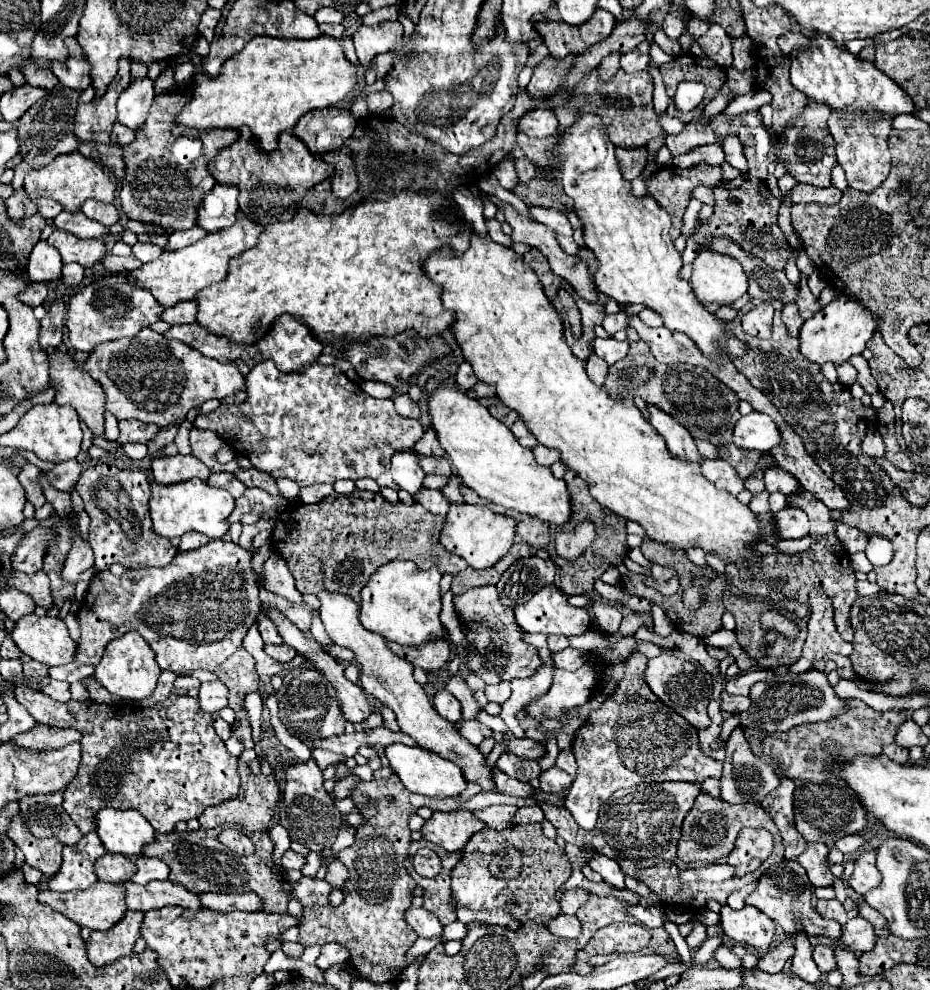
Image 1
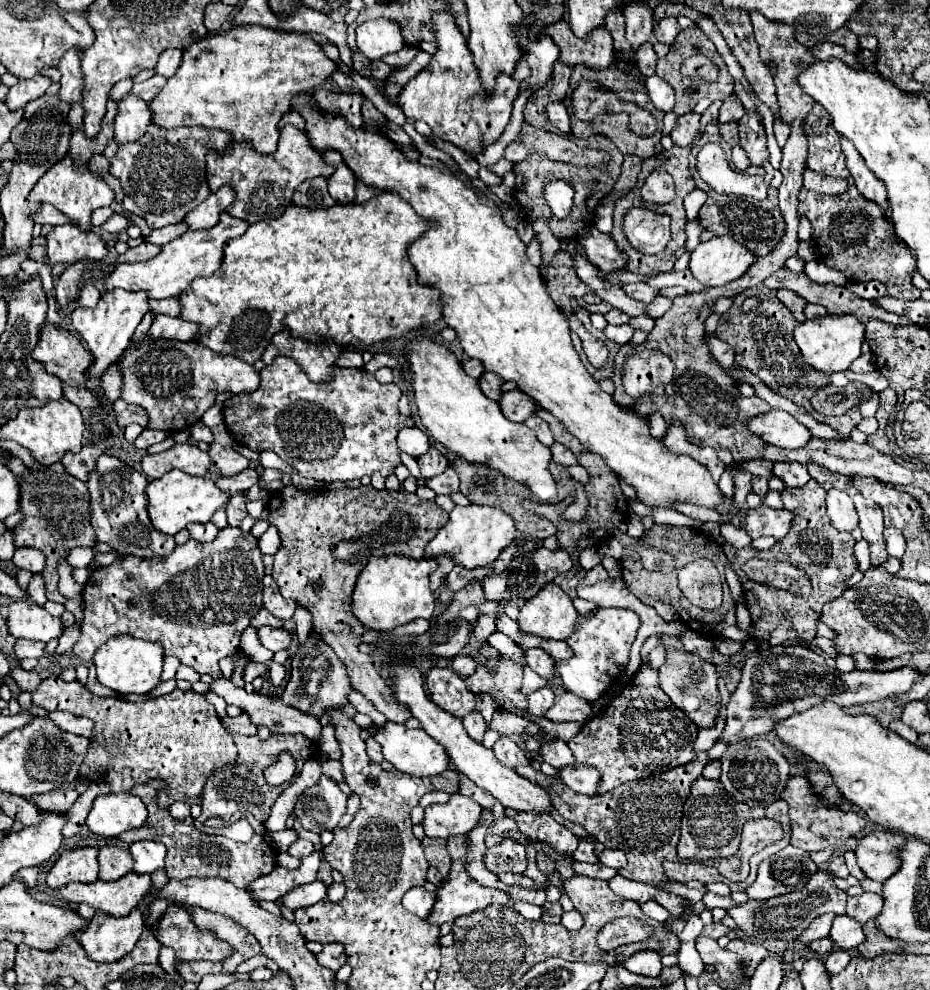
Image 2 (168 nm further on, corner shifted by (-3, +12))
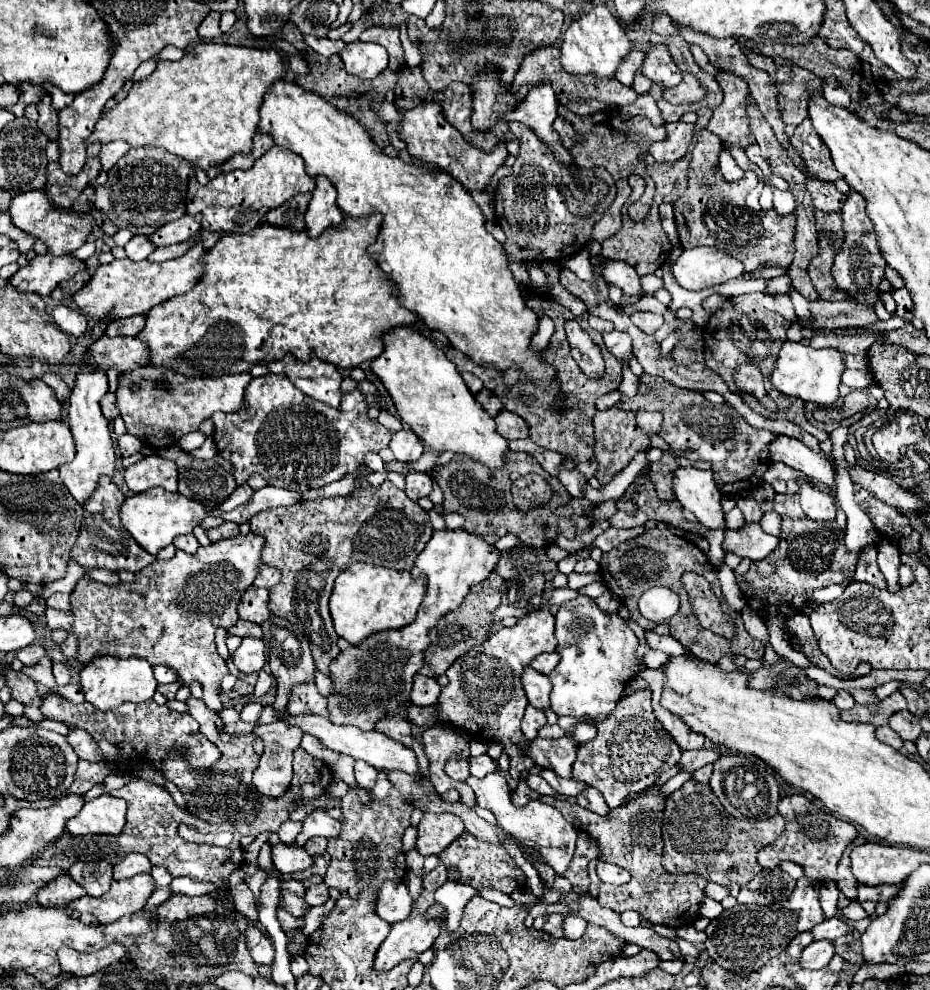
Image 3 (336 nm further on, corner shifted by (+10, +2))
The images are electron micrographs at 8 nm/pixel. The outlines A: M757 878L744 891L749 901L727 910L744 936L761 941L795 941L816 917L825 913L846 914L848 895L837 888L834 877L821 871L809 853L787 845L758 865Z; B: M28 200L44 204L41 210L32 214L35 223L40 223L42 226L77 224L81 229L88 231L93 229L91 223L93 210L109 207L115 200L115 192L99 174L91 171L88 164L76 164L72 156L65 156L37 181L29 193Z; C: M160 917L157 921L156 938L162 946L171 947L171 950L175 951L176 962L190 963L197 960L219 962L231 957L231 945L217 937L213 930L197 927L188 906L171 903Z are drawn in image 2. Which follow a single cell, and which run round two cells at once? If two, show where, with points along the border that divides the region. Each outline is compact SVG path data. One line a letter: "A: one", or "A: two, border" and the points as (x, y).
A: two, border (820, 870), (799, 889), (765, 900), (749, 900)
B: two, border (44, 204), (46, 202), (52, 204), (60, 212), (66, 214), (74, 223)
C: one

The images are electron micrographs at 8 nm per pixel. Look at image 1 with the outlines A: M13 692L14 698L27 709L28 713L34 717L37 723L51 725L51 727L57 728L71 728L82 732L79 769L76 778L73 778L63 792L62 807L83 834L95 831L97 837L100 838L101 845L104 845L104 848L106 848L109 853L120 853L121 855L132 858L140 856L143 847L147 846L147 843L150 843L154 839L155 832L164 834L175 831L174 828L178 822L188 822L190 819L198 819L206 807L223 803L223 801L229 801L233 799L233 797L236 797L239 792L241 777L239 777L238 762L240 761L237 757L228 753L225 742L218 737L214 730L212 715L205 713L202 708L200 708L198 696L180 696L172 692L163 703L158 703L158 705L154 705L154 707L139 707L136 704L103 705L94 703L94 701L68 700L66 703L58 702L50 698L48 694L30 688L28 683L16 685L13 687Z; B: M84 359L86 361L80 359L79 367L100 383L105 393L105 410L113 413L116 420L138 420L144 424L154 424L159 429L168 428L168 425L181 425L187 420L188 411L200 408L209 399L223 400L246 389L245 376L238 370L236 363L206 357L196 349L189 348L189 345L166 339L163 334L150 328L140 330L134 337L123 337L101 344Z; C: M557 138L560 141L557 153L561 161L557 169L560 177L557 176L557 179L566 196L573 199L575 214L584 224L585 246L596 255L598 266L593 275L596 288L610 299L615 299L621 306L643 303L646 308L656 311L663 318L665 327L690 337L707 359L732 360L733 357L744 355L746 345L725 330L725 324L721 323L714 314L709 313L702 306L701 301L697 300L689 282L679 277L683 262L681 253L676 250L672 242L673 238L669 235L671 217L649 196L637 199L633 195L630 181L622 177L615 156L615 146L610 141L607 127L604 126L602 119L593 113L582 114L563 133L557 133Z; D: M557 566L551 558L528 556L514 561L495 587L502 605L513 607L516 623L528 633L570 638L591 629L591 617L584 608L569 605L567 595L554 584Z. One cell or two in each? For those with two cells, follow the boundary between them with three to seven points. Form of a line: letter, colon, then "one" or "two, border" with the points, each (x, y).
A: two, border (94, 830), (93, 816), (101, 808), (110, 807), (135, 808), (155, 831)
B: one
C: one
D: two, border (553, 584), (544, 585), (528, 600), (513, 608)

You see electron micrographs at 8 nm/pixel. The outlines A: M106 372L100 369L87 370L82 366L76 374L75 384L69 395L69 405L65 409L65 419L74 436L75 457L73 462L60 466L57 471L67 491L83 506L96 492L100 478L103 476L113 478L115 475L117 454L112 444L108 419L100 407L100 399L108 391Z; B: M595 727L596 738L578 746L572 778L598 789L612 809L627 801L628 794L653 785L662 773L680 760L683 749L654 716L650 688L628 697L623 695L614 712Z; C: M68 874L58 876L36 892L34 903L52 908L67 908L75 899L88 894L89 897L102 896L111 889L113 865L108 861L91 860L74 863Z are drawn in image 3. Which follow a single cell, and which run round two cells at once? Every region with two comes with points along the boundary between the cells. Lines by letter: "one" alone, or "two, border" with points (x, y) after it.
A: one
B: one
C: two, border (68, 874), (78, 884), (86, 894)

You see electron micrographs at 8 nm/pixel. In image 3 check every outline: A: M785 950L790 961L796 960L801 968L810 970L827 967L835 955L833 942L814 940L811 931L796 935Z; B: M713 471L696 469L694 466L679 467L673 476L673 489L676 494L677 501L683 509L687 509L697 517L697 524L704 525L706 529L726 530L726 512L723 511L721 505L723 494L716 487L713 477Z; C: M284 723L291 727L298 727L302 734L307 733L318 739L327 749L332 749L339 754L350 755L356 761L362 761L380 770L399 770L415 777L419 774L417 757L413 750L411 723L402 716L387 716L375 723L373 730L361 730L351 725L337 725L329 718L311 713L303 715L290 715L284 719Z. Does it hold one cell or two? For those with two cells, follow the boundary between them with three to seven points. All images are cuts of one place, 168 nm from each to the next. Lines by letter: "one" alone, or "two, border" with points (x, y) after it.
A: two, border (815, 940), (799, 954), (797, 960)
B: one
C: two, border (375, 727), (393, 738), (412, 750)

